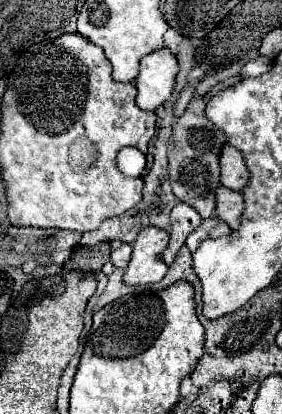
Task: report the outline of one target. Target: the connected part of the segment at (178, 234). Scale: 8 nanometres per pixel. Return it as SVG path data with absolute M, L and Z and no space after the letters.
M178 202L172 212L170 212L170 222L172 222L172 228L170 228L170 242L162 254L164 262L170 264L170 260L174 260L176 252L180 250L180 246L186 242L186 236L198 228L198 224L202 222L200 214L188 206L186 202Z

